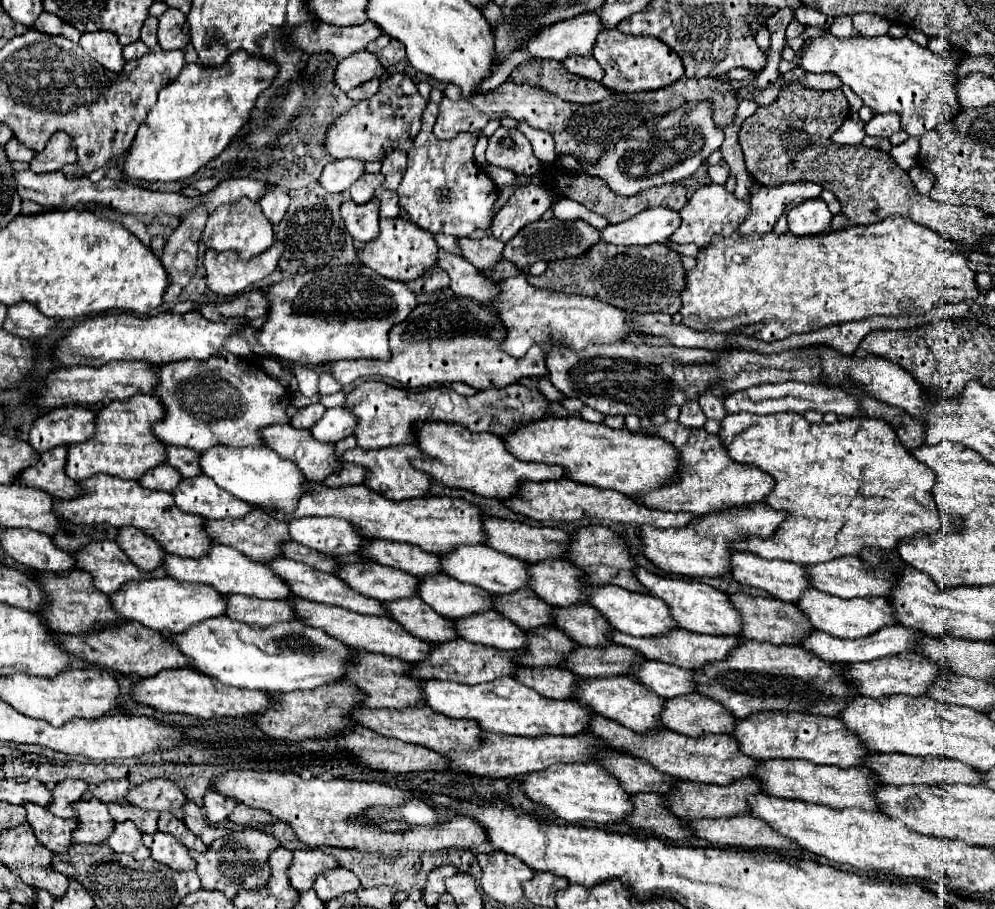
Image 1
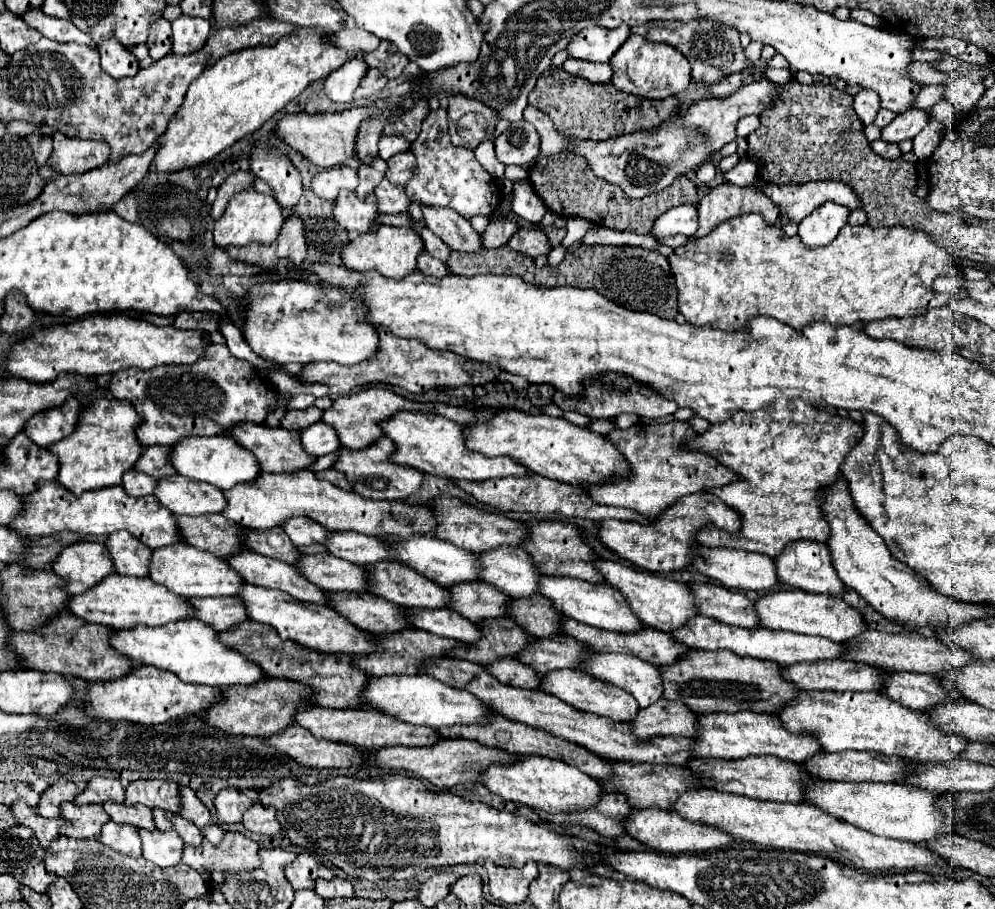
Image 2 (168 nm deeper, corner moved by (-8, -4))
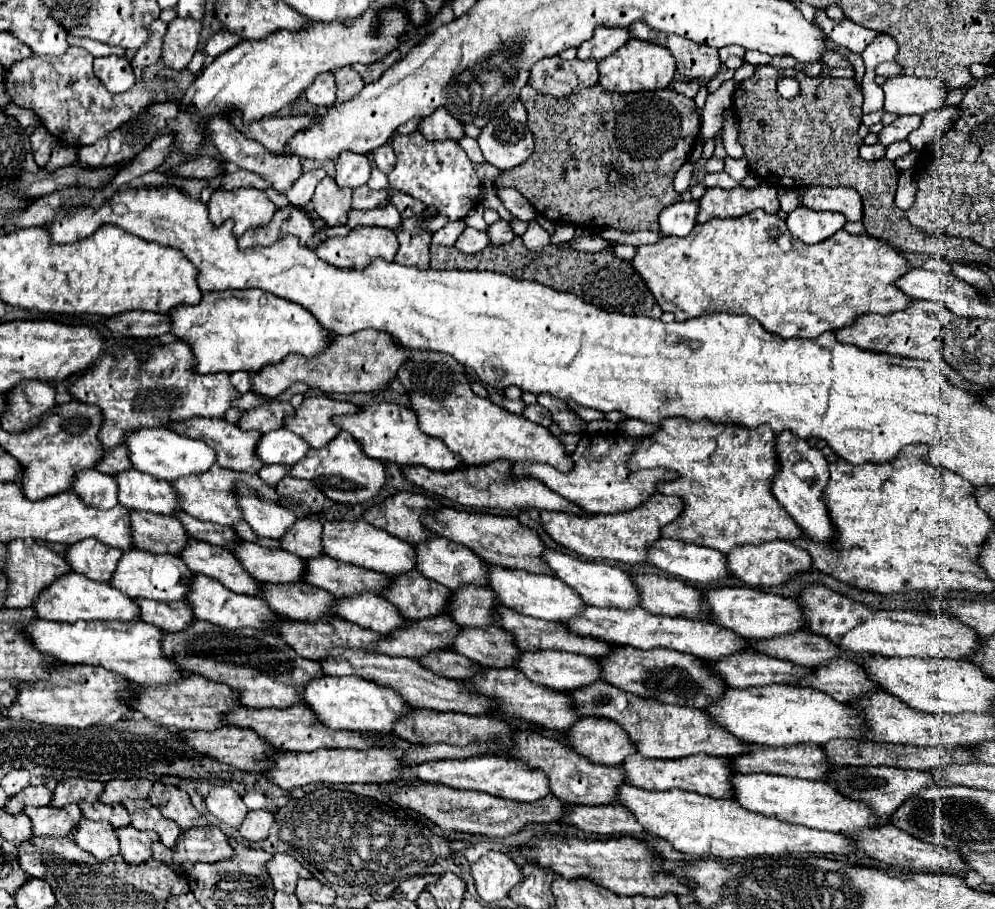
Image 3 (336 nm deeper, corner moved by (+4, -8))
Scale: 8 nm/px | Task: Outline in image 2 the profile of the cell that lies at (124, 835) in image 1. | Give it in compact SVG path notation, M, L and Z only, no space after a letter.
M106 822L102 828L102 836L100 836L102 844L114 848L116 852L128 854L132 858L140 858L142 856L142 840L138 834L138 828L130 826L130 824L116 824L116 822Z

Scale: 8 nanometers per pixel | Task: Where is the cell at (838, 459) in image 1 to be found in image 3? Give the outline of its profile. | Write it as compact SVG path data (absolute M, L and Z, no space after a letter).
M674 418L662 420L662 424L654 434L638 440L638 444L630 454L628 468L632 472L642 468L666 468L676 472L674 480L656 484L656 490L660 494L672 494L684 500L682 514L674 522L662 528L662 538L676 538L676 540L692 542L696 546L720 550L726 554L736 544L794 540L802 534L800 526L788 516L788 512L780 508L778 500L774 500L770 492L770 480L778 470L778 460L774 452L774 432L766 428L766 424L750 430L750 428L734 428L728 424L710 424L706 420L692 422L692 424L686 420L674 424Z

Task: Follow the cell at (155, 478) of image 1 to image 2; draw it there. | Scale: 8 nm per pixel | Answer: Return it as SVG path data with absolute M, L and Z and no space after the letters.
M128 472L126 480L122 484L122 488L126 488L126 492L130 492L130 496L148 496L154 492L158 480L152 476L146 476L144 472Z

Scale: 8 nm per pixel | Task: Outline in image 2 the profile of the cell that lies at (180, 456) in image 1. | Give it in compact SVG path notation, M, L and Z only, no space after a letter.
M148 446L142 454L142 460L138 460L138 468L144 474L150 474L154 478L166 478L178 474L170 462L170 448L166 446Z

